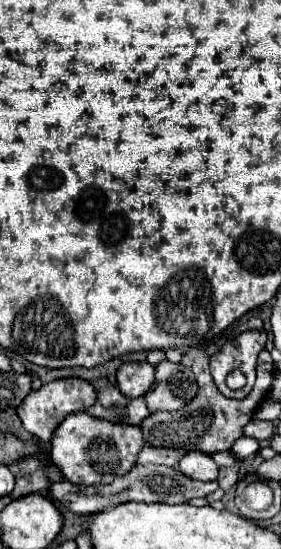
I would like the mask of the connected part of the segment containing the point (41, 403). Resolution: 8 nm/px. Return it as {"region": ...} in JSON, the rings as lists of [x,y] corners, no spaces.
{"region":[[[67,377],[67,379],[51,381],[51,383],[43,385],[39,391],[31,391],[25,397],[25,401],[17,407],[17,415],[21,417],[23,427],[29,433],[37,435],[43,445],[47,445],[57,423],[61,423],[71,413],[85,411],[89,405],[93,405],[93,401],[95,401],[95,389],[93,389],[93,385],[89,381],[79,379],[79,377]]]}

